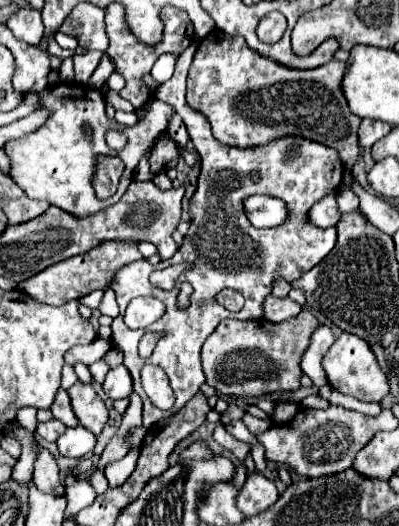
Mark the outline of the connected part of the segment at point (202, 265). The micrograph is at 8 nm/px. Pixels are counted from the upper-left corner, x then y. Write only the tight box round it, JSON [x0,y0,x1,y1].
[109,44,343,428]

